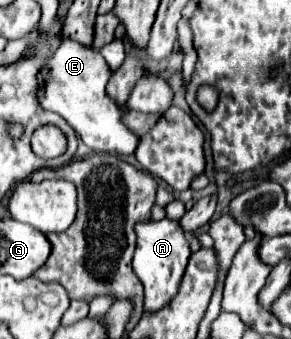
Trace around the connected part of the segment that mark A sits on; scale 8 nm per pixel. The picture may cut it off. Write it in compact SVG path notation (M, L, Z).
M164 218L160 222L150 220L148 224L138 224L136 234L138 234L138 246L134 252L132 266L144 286L144 312L158 312L180 290L180 282L184 278L184 268L190 258L188 240L186 240L180 224L172 222L168 218Z

